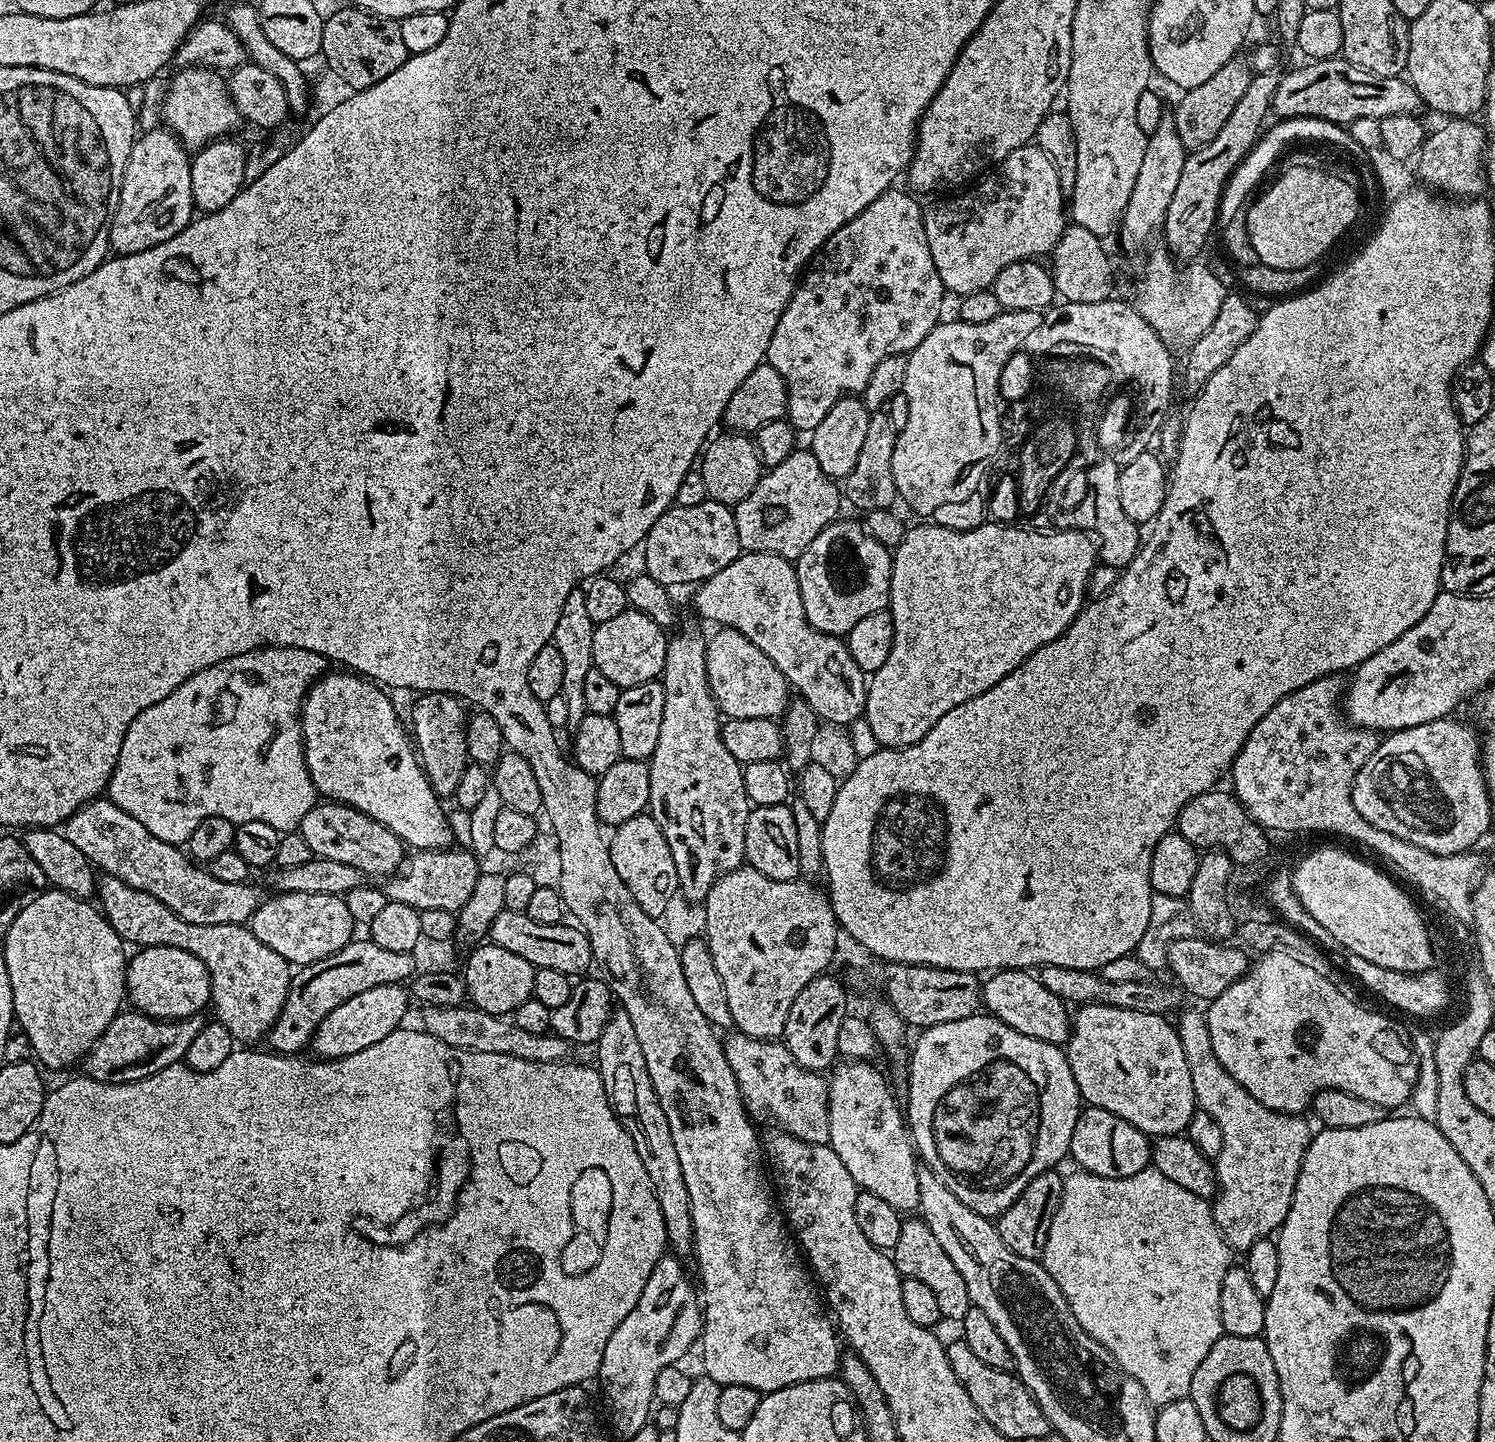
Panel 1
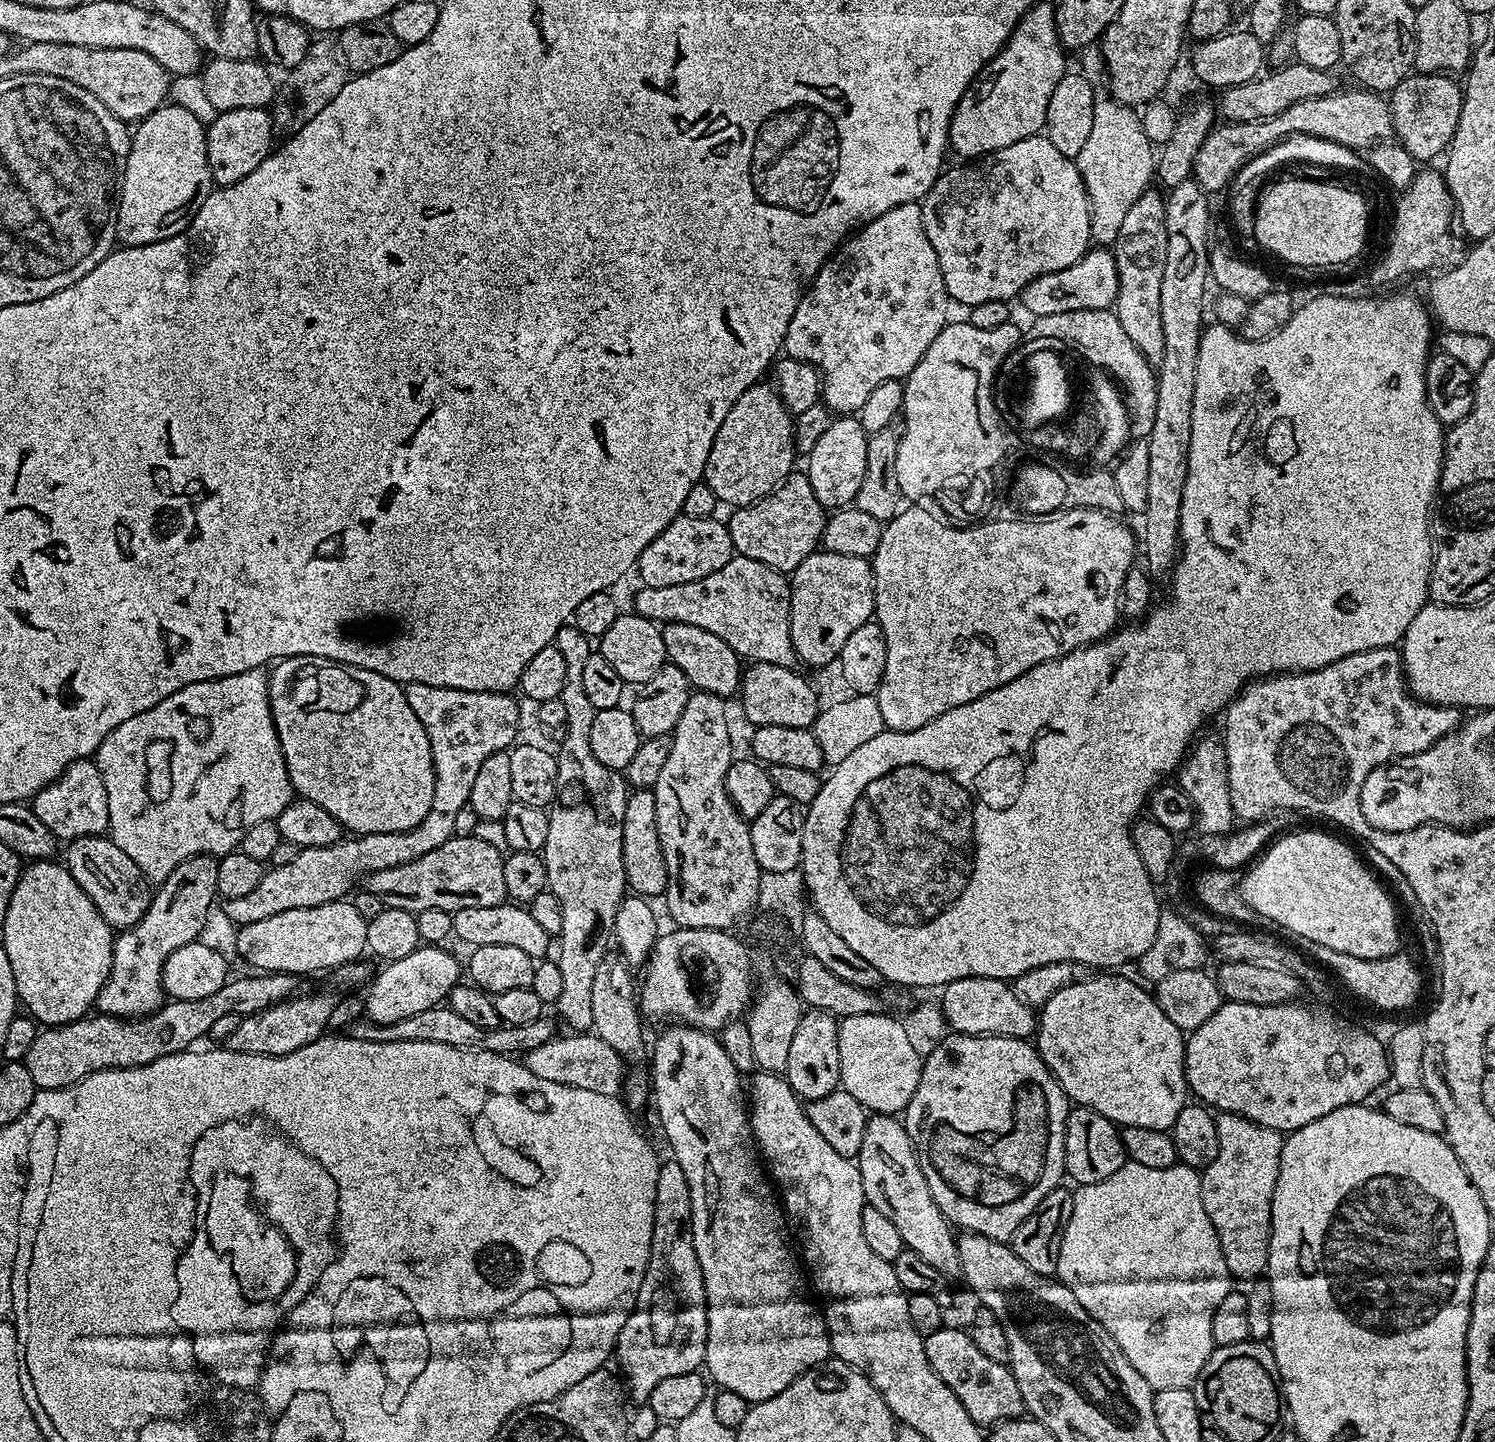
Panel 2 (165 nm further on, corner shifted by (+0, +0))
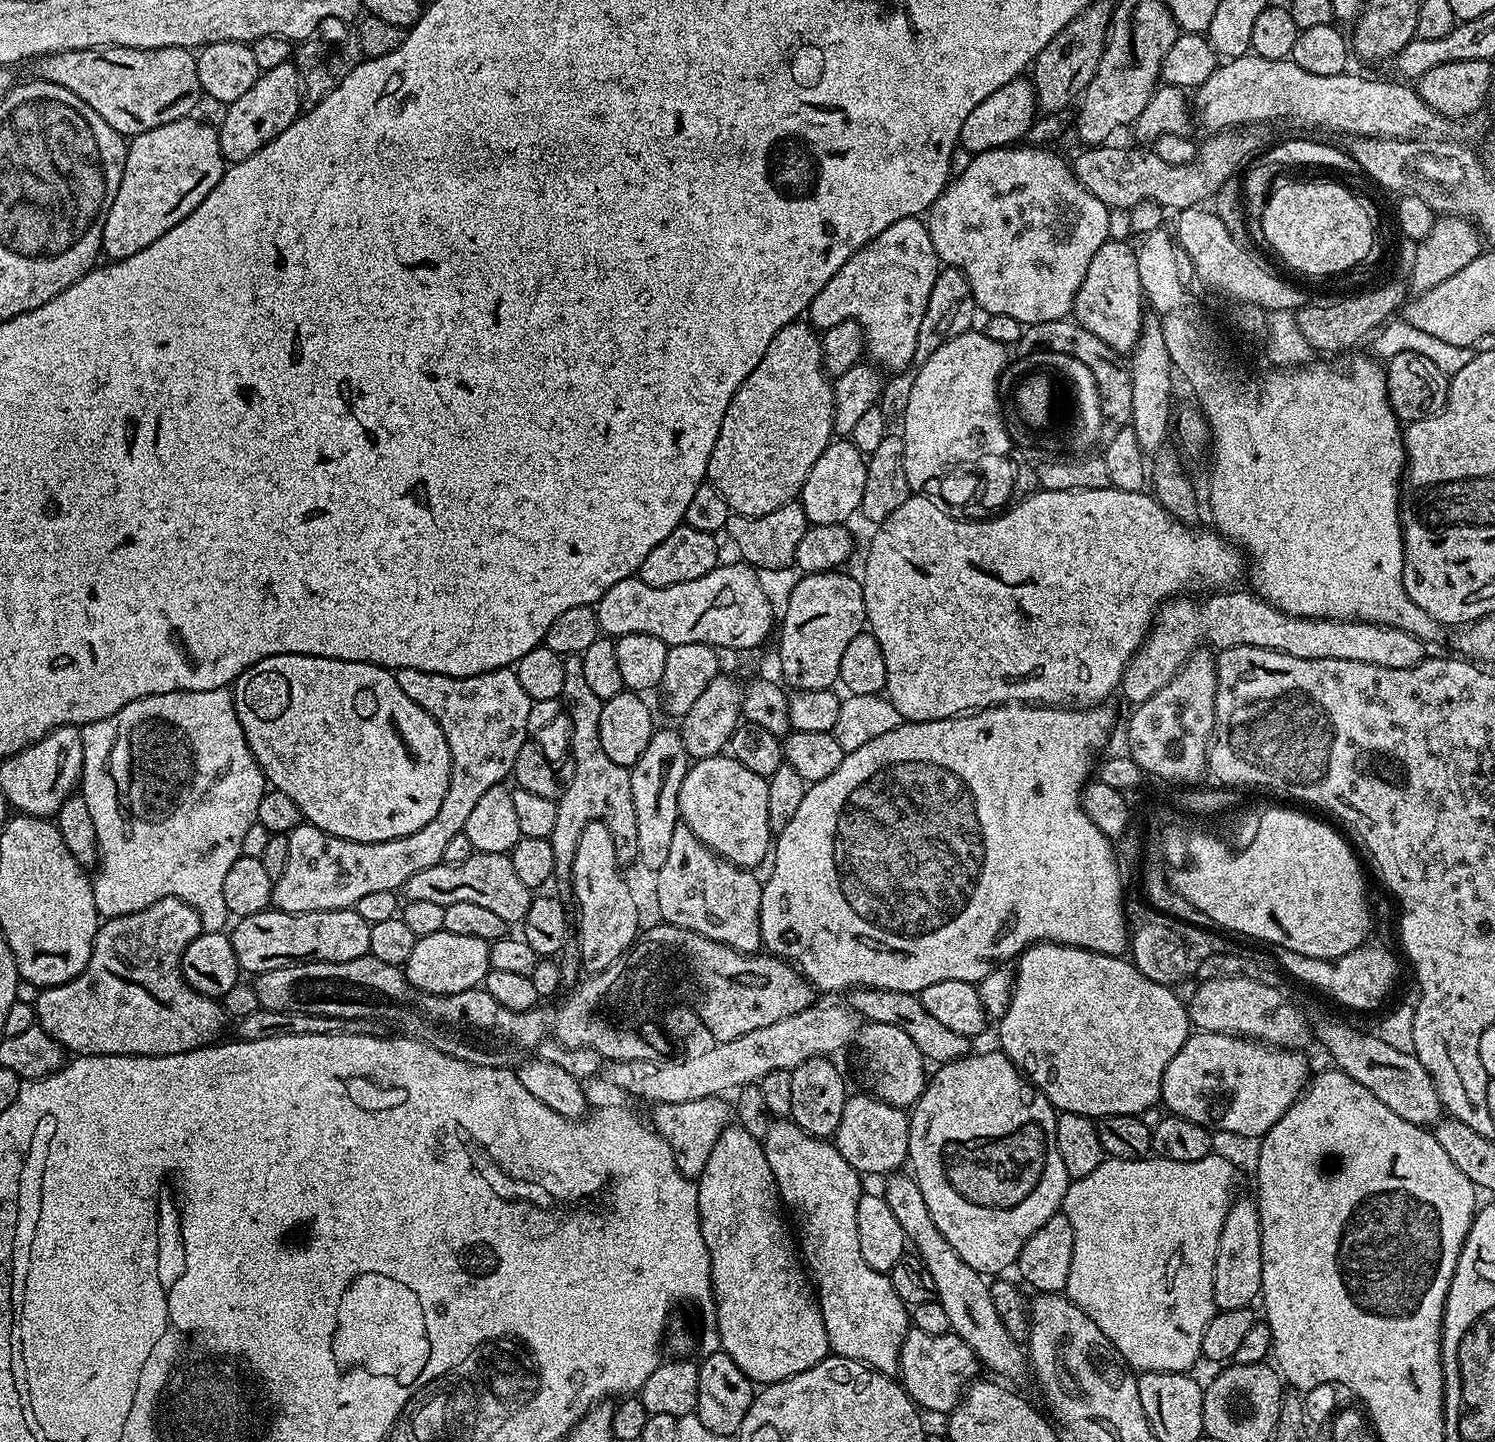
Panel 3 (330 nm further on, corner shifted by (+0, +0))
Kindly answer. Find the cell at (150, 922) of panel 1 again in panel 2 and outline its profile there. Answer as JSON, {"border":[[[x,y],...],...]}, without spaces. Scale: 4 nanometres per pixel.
{"border":[[[107,835],[79,836],[67,845],[68,860],[66,867],[69,874],[78,882],[78,886],[94,902],[98,914],[113,930],[133,928],[150,906],[153,893],[148,892],[149,881],[144,871],[126,854],[126,850],[119,848]]]}

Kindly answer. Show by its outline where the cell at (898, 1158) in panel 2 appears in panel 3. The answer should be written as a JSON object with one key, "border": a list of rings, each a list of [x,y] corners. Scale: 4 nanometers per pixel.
{"border":[[[892,1174],[887,1177],[888,1185],[882,1189],[882,1195],[884,1201],[890,1206],[890,1210],[894,1210],[894,1218],[898,1218],[898,1226],[902,1226],[907,1243],[911,1247],[912,1244],[916,1247],[913,1248],[915,1255],[920,1257],[926,1270],[930,1270],[931,1276],[934,1277],[936,1299],[940,1301],[942,1310],[946,1310],[947,1316],[950,1317],[951,1332],[958,1338],[962,1338],[962,1342],[966,1342],[966,1346],[970,1346],[970,1350],[974,1350],[976,1359],[985,1369],[989,1368],[990,1371],[1005,1376],[1005,1378],[1000,1377],[1005,1381],[1018,1379],[1023,1372],[1029,1371],[1028,1358],[1021,1341],[1014,1339],[1002,1326],[1002,1318],[998,1318],[998,1310],[994,1310],[994,1298],[990,1298],[989,1281],[981,1273],[974,1271],[970,1266],[966,1266],[966,1262],[962,1262],[962,1258],[958,1258],[954,1246],[950,1246],[950,1242],[946,1242],[946,1238],[942,1238],[942,1230],[938,1230],[938,1226],[934,1226],[934,1218],[930,1218],[930,1210],[926,1210],[922,1190],[917,1186],[915,1179],[908,1174],[900,1175],[904,1174]]]}

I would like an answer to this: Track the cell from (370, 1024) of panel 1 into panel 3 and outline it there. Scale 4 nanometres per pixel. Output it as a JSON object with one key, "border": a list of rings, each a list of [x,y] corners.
{"border":[[[441,931],[417,939],[410,958],[402,965],[404,977],[418,990],[449,996],[483,985],[484,975],[490,971],[489,941],[470,938],[467,934]]]}

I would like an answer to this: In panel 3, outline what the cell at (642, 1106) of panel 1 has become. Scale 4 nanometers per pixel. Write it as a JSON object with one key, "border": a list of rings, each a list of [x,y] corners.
{"border":[[[600,820],[590,822],[584,827],[582,834],[578,838],[578,846],[574,854],[572,875],[570,877],[572,896],[576,899],[574,944],[576,940],[576,948],[580,951],[580,960],[588,967],[587,971],[589,973],[598,972],[600,969],[610,966],[636,943],[642,932],[642,927],[640,928],[640,912],[636,909],[636,896],[632,893],[631,886],[624,881],[620,868],[622,868],[622,862],[616,857],[616,847],[610,830]]]}

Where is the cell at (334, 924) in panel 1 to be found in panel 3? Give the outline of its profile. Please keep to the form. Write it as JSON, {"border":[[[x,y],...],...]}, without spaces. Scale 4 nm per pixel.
{"border":[[[355,908],[325,912],[278,912],[265,910],[239,917],[231,925],[234,954],[245,973],[289,968],[292,964],[333,964],[369,955],[371,924]]]}

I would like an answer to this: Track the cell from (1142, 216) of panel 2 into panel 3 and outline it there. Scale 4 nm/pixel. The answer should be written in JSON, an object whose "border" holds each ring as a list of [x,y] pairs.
{"border":[[[1148,314],[1144,317],[1144,324],[1140,327],[1140,337],[1130,353],[1130,402],[1132,403],[1132,423],[1135,437],[1138,438],[1138,446],[1146,454],[1155,454],[1165,447],[1167,436],[1170,436],[1170,417],[1173,415],[1172,408],[1168,403],[1172,400],[1172,376],[1174,369],[1170,350],[1166,350],[1166,341],[1162,338],[1162,326],[1155,314]]]}

